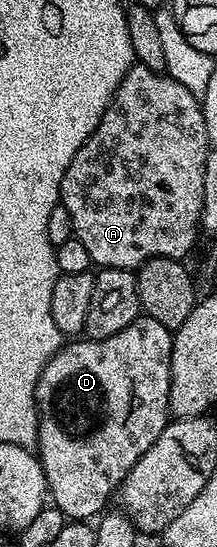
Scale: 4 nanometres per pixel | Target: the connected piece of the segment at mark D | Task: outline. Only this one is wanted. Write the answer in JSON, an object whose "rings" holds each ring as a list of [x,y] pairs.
{"rings":[[[143,314],[138,320],[134,320],[125,330],[110,336],[108,340],[92,340],[90,338],[79,338],[74,342],[64,343],[59,352],[45,366],[41,378],[35,387],[35,405],[39,411],[39,438],[37,441],[37,455],[43,464],[45,478],[47,479],[47,490],[49,500],[54,507],[63,511],[64,517],[71,522],[87,522],[98,517],[108,507],[107,504],[123,487],[123,480],[137,466],[141,454],[161,438],[161,430],[169,422],[169,382],[171,381],[171,337],[172,329],[161,326],[151,316]]]}

